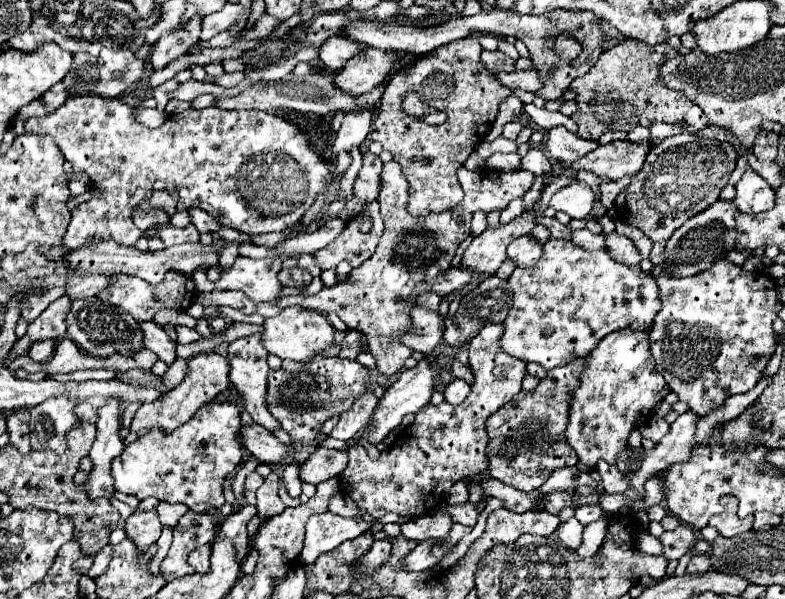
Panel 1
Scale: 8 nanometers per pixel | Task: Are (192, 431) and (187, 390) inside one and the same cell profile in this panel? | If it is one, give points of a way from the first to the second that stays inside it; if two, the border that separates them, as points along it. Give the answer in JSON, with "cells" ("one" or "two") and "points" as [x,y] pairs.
{"cells":"two","points":[[139,439],[148,431],[153,430],[154,427],[170,434],[174,429],[187,423],[200,410],[200,407],[214,401]]}

